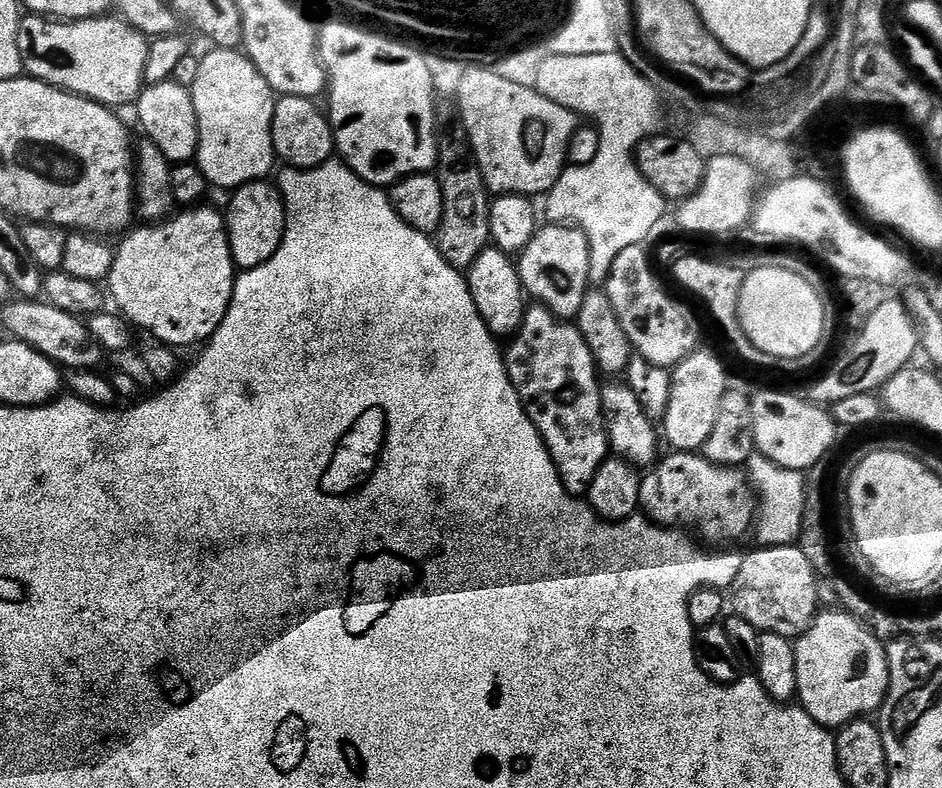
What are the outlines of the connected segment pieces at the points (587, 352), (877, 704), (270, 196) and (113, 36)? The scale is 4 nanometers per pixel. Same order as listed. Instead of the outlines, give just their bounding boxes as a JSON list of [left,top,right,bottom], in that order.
[[506,306,610,494],[795,610,890,730],[226,180,284,270],[18,15,150,105]]

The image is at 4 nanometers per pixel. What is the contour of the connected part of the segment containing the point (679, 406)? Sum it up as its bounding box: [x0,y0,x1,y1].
[662,351,730,452]

